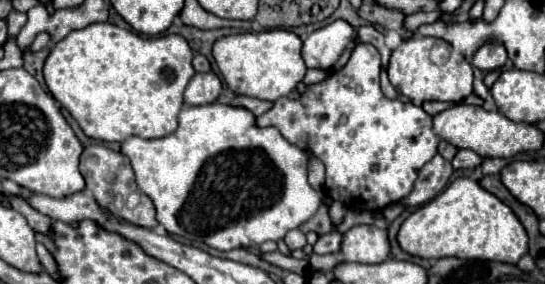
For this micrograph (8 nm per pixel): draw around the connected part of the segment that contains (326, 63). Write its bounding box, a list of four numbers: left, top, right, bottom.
[301,20,355,70]

